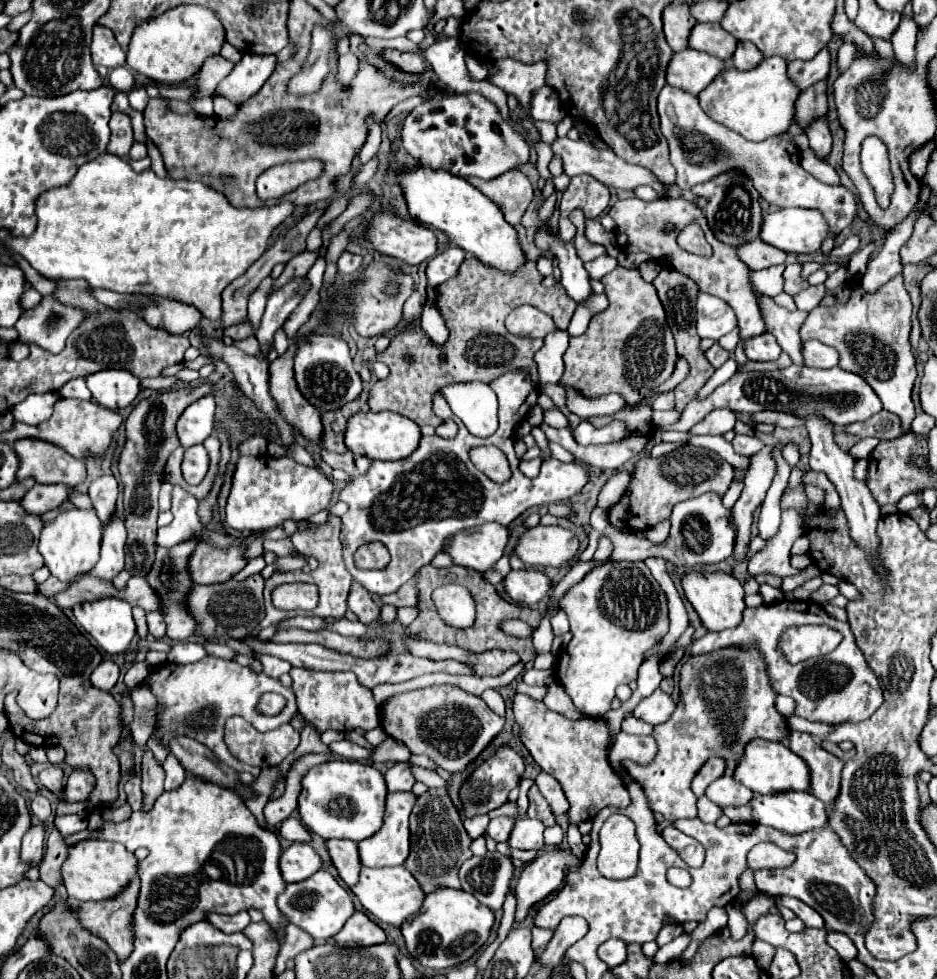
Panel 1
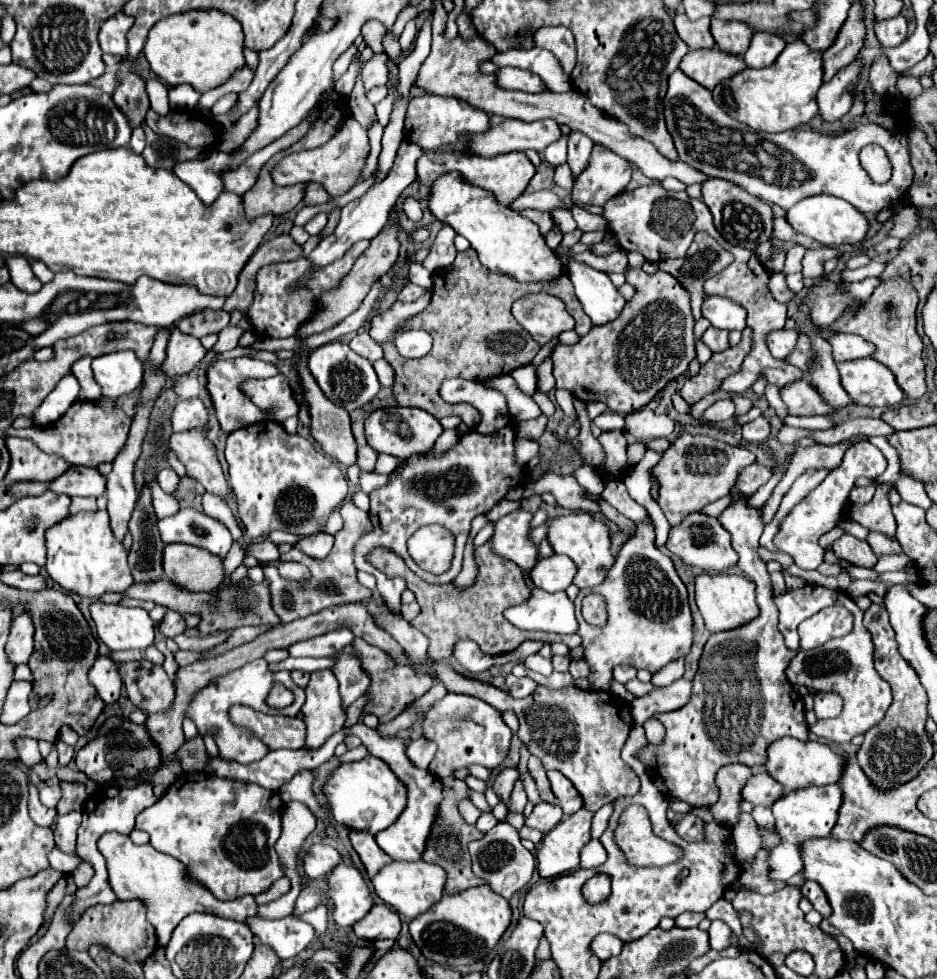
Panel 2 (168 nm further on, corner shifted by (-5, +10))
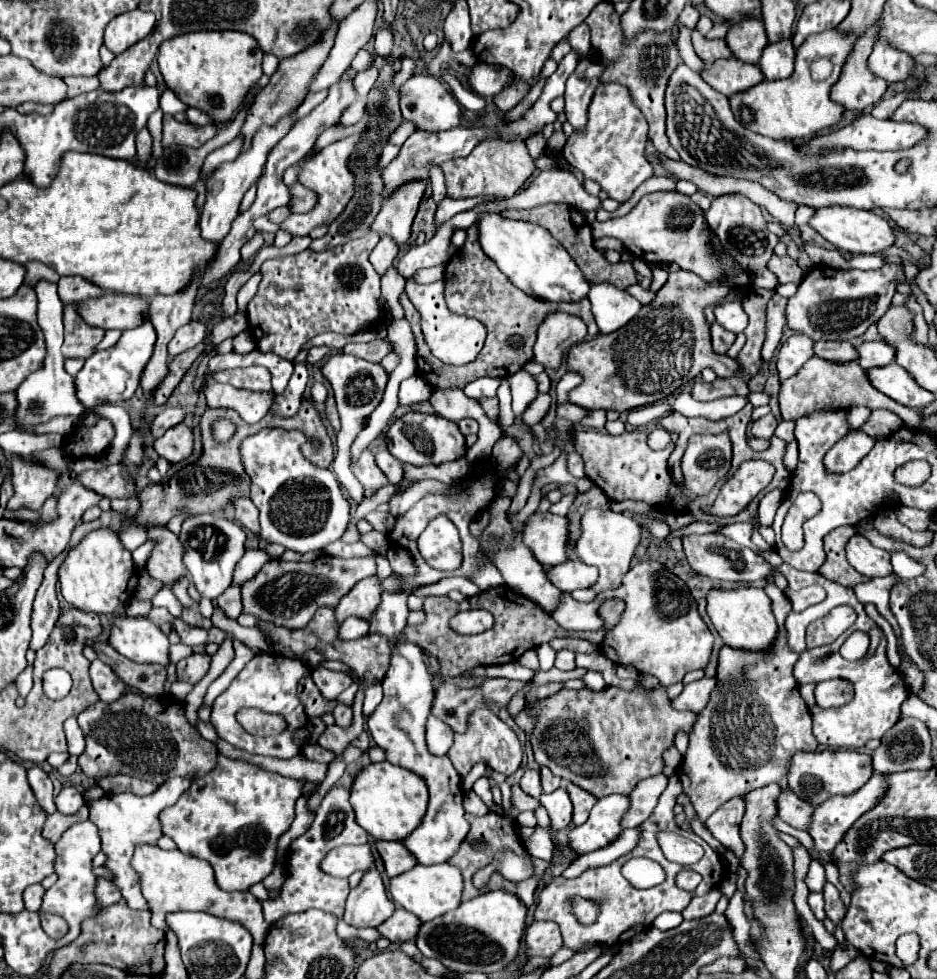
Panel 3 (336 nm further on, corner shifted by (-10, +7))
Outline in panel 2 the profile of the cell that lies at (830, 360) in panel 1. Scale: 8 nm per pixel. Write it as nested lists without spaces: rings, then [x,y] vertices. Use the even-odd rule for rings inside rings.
[[[833,334],[827,338],[827,342],[833,348],[833,360],[845,362],[845,360],[857,360],[873,354],[873,344],[857,338],[855,334]]]

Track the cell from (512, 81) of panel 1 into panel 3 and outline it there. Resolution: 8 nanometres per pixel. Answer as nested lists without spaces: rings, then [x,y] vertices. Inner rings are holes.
[[[582,23],[580,27],[574,27],[574,31],[570,31],[570,45],[572,49],[578,49],[582,53],[582,57],[588,55],[588,45],[590,43],[590,29],[586,23]]]

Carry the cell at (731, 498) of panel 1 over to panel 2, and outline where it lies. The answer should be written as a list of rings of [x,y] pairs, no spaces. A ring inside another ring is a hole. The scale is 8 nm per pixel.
[[[727,495],[703,508],[701,512],[709,514],[709,516],[718,517],[721,512],[731,504],[731,496]]]

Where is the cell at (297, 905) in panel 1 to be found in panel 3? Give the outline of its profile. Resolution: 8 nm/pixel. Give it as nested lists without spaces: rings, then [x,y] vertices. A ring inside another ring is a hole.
[[[372,869],[364,873],[360,885],[350,891],[344,921],[354,927],[378,927],[394,913],[394,909],[380,873]]]

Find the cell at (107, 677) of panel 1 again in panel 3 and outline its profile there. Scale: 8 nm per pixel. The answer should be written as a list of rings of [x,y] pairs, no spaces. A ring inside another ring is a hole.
[[[98,659],[92,661],[92,665],[90,665],[90,677],[92,677],[94,689],[102,701],[108,701],[108,703],[116,701],[126,691],[124,681],[106,663],[102,663]]]

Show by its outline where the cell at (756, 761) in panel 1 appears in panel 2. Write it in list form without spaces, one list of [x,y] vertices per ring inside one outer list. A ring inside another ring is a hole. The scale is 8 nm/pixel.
[[[779,738],[767,748],[765,770],[785,790],[795,790],[805,786],[827,786],[827,784],[835,784],[837,778],[841,776],[841,756],[821,742],[811,742],[811,740],[801,742],[793,738]]]

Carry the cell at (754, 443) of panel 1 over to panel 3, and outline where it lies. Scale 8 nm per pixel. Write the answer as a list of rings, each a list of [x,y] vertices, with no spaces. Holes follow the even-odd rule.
[[[768,413],[768,415],[764,415],[762,419],[758,419],[758,421],[754,421],[754,423],[752,423],[750,433],[752,433],[754,437],[760,437],[760,439],[770,439],[770,437],[774,435],[776,425],[778,425],[776,417],[774,417],[772,413]]]

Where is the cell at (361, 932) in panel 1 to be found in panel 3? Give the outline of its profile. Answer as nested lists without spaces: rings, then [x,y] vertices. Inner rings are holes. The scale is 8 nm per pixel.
[[[398,907],[394,911],[394,915],[378,927],[378,931],[382,933],[382,937],[390,939],[392,943],[404,943],[404,941],[410,941],[416,937],[420,925],[422,925],[422,921],[414,913]]]

